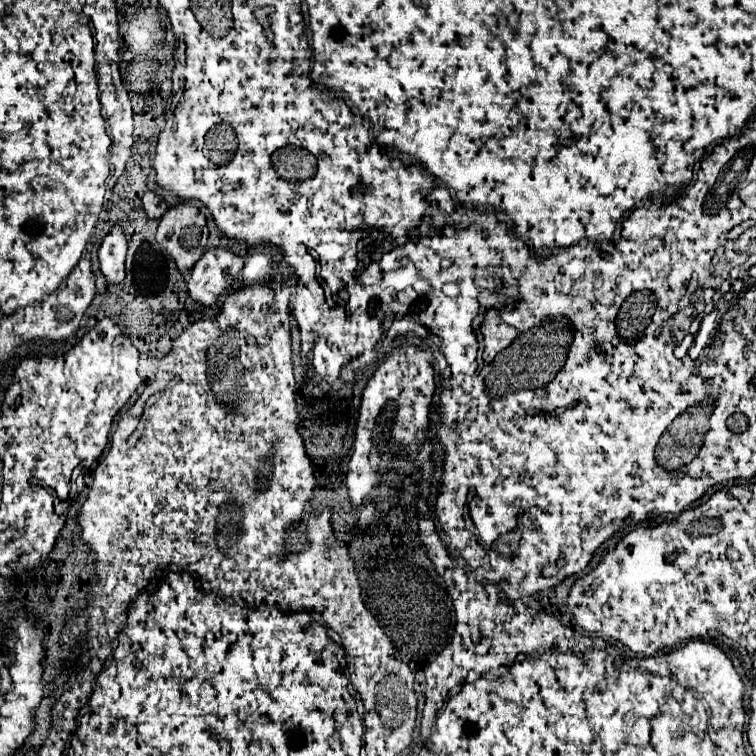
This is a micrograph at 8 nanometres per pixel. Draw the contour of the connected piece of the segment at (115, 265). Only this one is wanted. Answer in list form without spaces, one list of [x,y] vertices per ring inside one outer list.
[[[113,228],[107,234],[99,248],[99,264],[101,272],[109,284],[119,284],[125,280],[125,254],[127,254],[127,238],[121,228]]]

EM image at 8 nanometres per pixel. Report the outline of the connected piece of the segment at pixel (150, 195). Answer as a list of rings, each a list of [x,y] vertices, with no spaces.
[[[147,192],[143,196],[143,210],[149,218],[161,218],[167,212],[167,204],[163,202],[163,198],[155,192]]]

